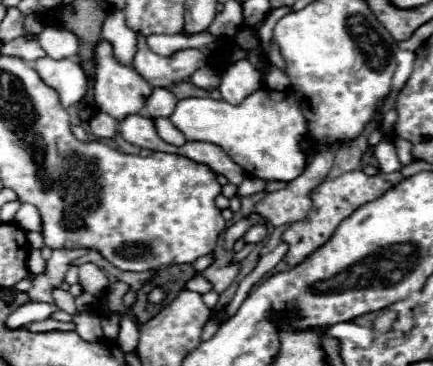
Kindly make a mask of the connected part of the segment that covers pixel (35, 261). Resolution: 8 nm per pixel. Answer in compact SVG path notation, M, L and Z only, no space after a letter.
M32 249L30 253L28 253L28 271L32 271L32 273L42 273L44 271L44 265L46 265L46 261L42 259L42 255L40 255L40 251L36 251L36 249Z

